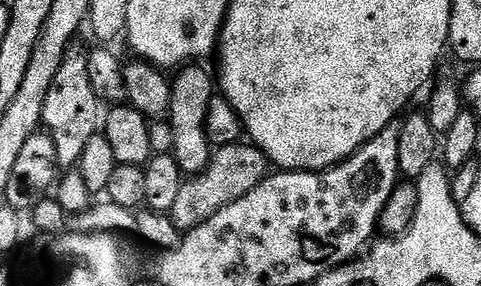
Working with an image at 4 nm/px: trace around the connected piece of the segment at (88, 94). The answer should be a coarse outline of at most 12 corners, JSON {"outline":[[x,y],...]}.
{"outline":[[69,45],[40,124],[56,164],[79,166],[102,125],[88,55]]}

